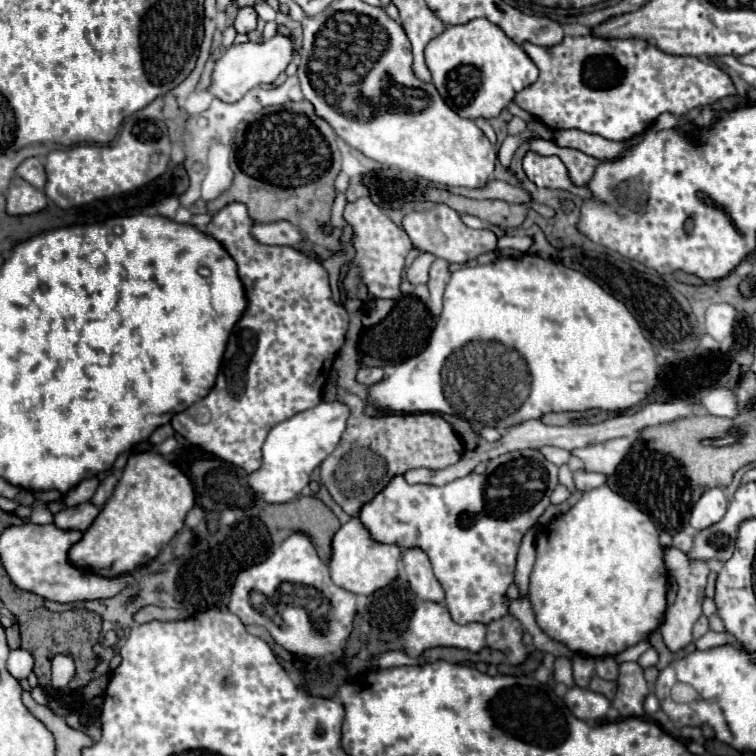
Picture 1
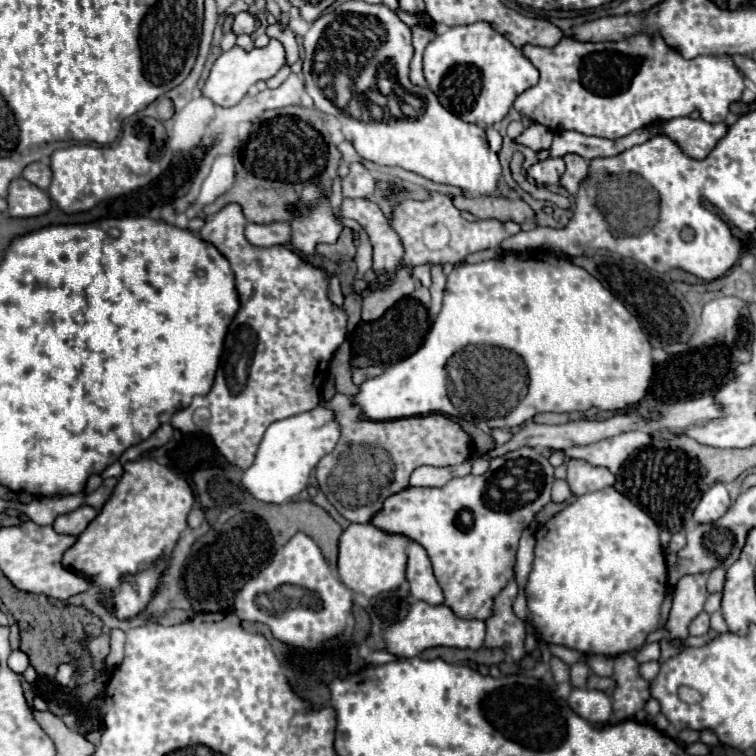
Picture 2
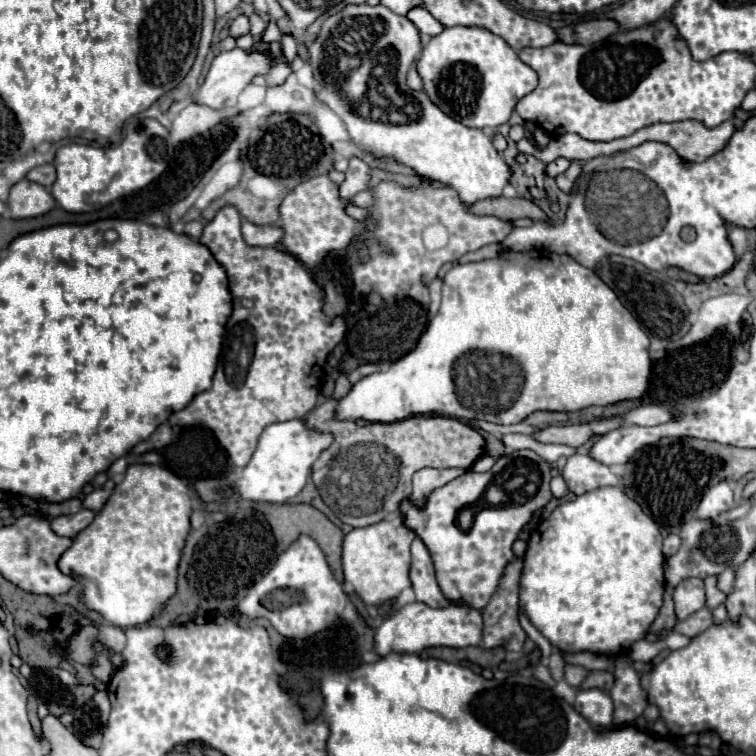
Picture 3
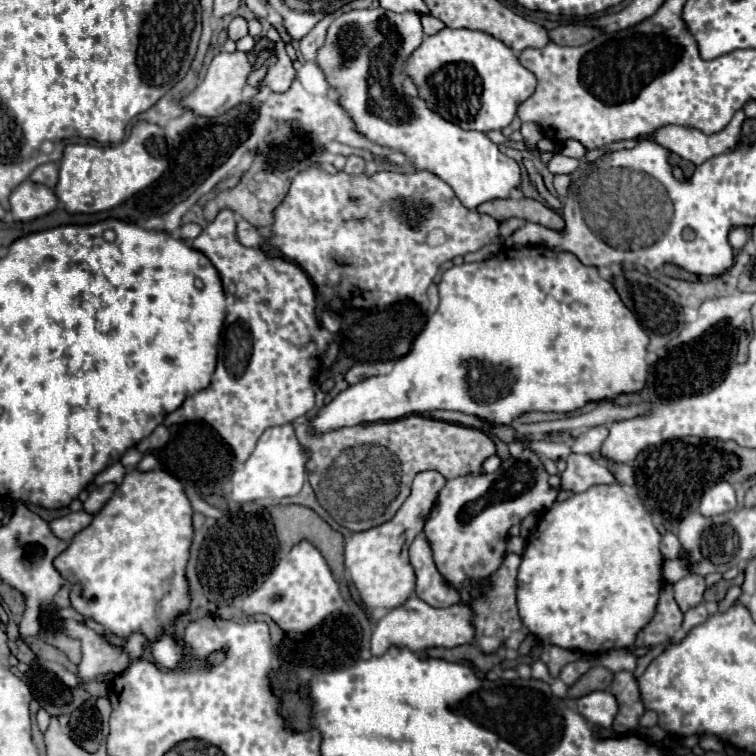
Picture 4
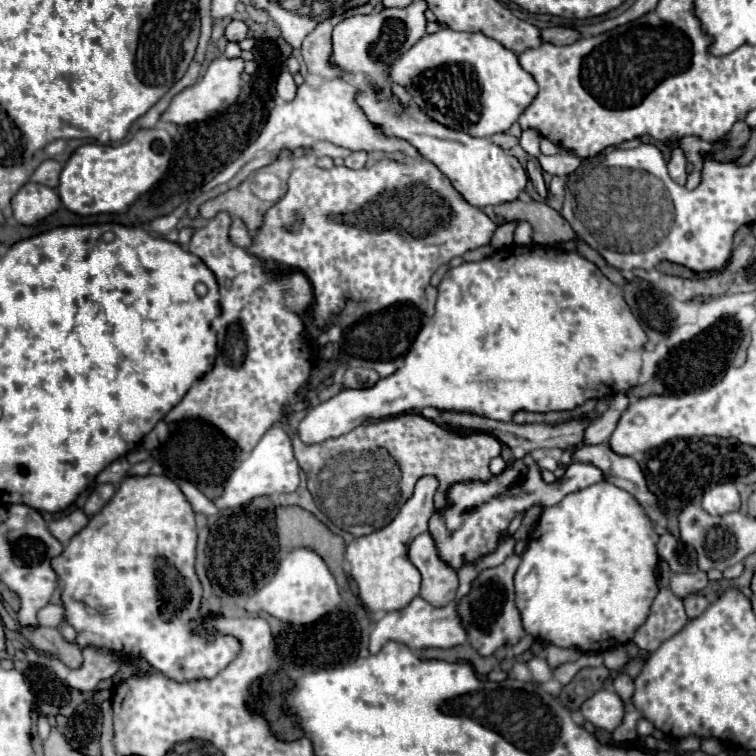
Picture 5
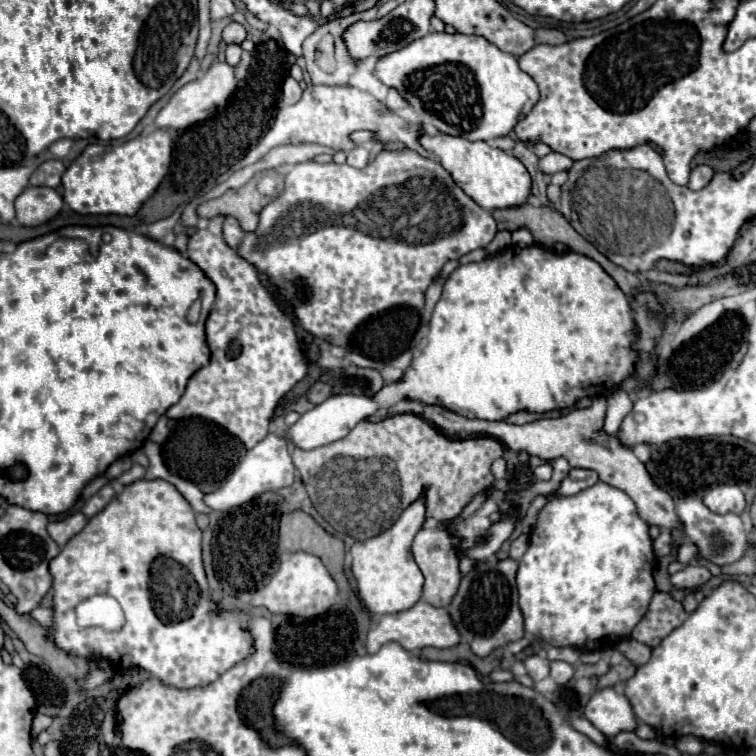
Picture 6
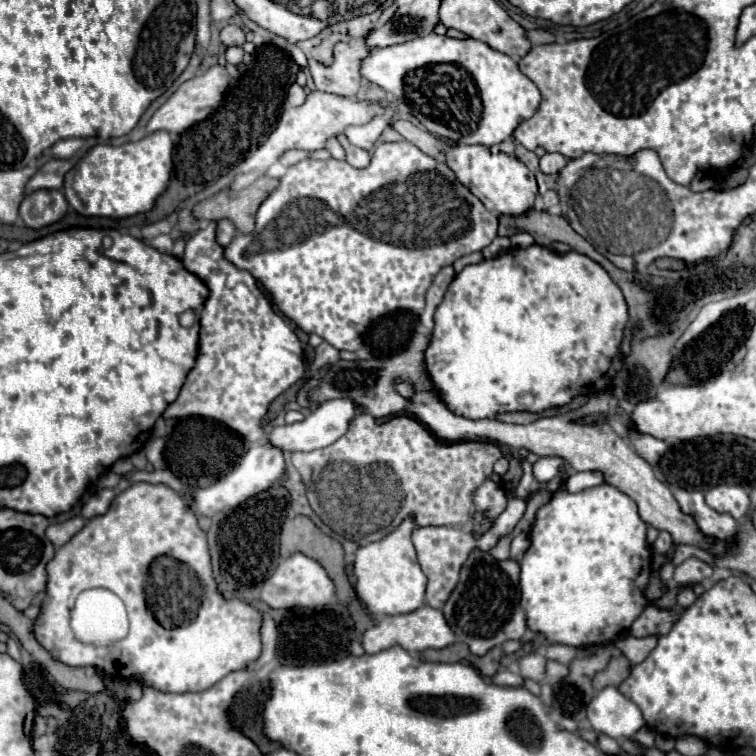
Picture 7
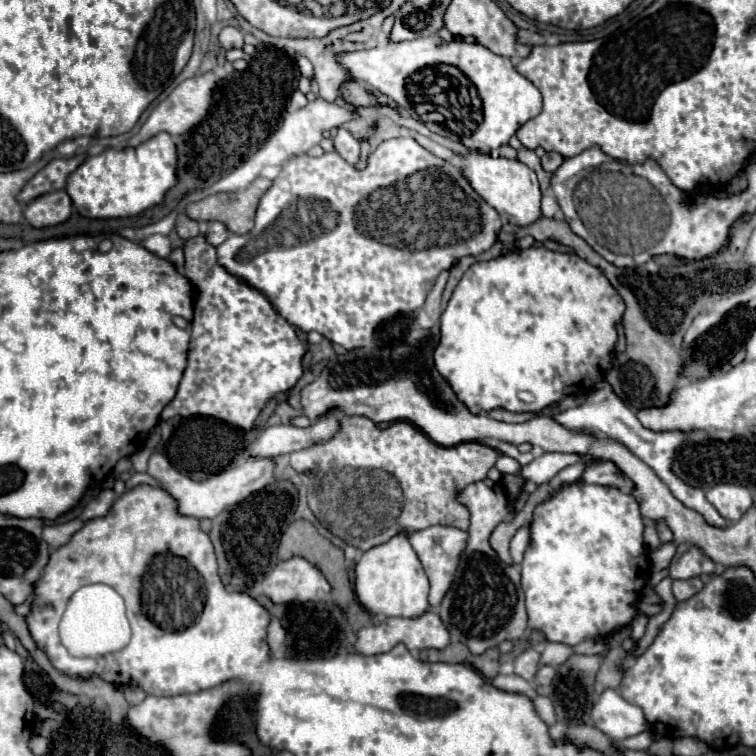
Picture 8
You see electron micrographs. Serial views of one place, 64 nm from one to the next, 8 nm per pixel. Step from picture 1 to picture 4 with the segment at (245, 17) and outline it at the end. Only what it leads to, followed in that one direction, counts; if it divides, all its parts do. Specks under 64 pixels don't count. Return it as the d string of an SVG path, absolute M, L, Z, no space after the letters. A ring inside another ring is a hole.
M234 18L232 22L230 22L230 26L228 26L228 38L230 40L238 40L238 38L242 38L242 36L246 36L248 34L248 22L244 20L244 18Z

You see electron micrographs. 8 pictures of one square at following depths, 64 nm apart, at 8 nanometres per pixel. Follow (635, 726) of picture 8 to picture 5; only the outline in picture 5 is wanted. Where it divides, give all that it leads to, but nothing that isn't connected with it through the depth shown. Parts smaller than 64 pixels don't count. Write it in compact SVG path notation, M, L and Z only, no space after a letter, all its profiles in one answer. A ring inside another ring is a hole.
M600 690L580 706L580 714L596 728L612 732L624 716L624 704L616 692Z

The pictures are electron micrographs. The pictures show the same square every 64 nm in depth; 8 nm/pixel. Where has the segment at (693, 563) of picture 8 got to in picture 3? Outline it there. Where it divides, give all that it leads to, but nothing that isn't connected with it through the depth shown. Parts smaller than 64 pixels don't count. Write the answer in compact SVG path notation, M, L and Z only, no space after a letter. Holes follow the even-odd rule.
M686 578L674 590L674 606L676 606L676 620L682 622L690 614L704 608L706 594L704 594L704 580L702 578Z

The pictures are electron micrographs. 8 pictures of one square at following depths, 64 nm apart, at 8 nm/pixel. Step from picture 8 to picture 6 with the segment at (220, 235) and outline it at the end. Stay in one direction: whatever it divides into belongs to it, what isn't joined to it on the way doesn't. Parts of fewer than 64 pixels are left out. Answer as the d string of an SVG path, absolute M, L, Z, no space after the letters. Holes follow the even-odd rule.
M228 216L226 222L224 222L224 240L226 240L226 244L232 246L232 248L236 248L236 246L242 244L242 238L244 238L244 230L240 228L238 220L232 218L232 216Z

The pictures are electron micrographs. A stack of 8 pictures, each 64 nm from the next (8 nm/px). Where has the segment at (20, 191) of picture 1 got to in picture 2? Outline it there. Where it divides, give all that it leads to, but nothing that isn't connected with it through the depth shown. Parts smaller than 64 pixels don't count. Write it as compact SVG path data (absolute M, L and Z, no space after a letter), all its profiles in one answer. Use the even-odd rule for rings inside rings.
M22 176L12 180L8 194L8 214L14 218L40 216L50 208L50 196L46 190L36 188Z

